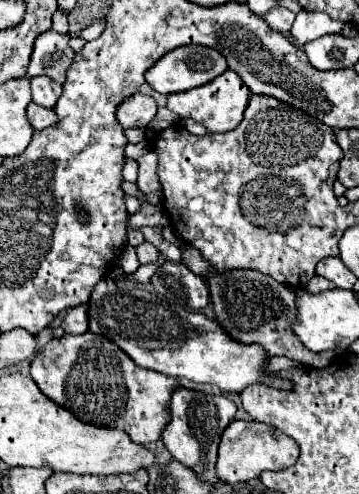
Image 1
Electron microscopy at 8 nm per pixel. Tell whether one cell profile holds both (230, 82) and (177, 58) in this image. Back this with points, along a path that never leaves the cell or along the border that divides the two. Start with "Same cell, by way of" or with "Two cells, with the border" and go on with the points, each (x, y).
Two cells, with the border (168, 96), (172, 93), (180, 93), (180, 91), (187, 91), (194, 87), (206, 85), (212, 79), (222, 76), (229, 68)

